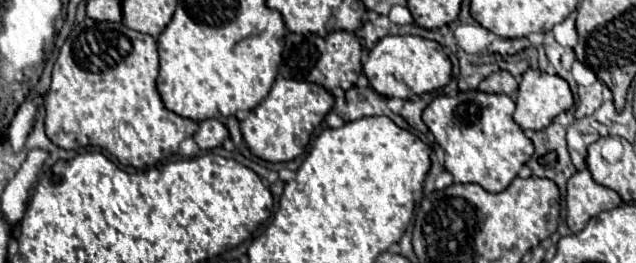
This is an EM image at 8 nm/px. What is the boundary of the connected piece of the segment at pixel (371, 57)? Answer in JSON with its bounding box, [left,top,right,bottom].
[363,37,451,99]

